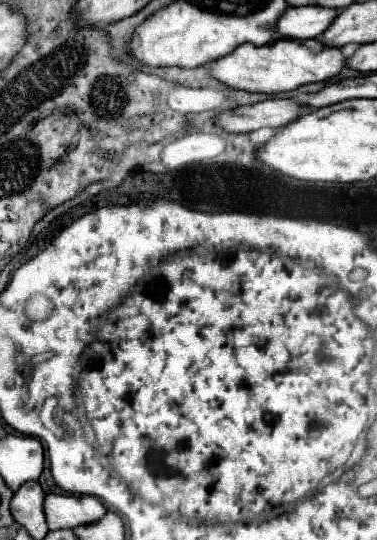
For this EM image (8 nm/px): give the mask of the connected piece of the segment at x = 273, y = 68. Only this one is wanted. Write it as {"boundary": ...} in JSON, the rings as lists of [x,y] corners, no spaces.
{"boundary":[[[279,39],[265,47],[255,47],[253,43],[243,43],[237,51],[217,59],[211,63],[209,71],[213,71],[213,79],[221,81],[231,89],[251,91],[251,93],[281,93],[297,89],[305,83],[325,81],[335,77],[345,67],[345,57],[337,47],[323,47],[315,39],[295,41],[295,39]]]}

